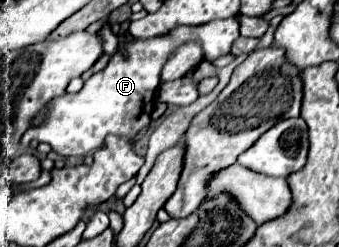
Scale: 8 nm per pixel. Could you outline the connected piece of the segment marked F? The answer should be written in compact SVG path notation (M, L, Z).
M239 17L233 19L215 19L199 27L179 27L167 37L155 39L133 39L127 41L129 57L125 59L119 51L111 57L109 65L91 75L85 81L83 89L75 95L65 93L51 101L51 113L45 125L37 129L27 129L21 137L21 145L27 147L33 139L39 143L51 145L57 155L63 157L85 157L99 149L107 135L125 135L135 137L141 129L145 129L151 121L151 111L155 105L155 89L161 83L161 69L169 59L169 53L187 41L199 41L205 51L205 59L213 61L221 55L227 55L233 41L239 37Z

